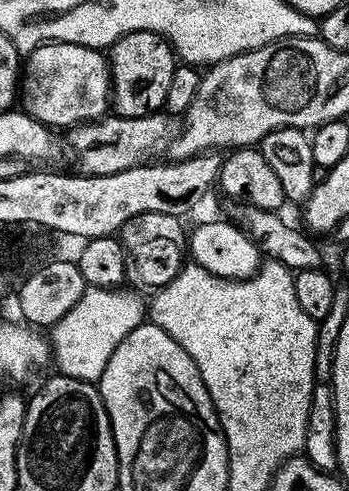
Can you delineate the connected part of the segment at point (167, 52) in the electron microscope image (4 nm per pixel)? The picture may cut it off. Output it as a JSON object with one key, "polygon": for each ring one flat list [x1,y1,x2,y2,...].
{"polygon":[[156,32,125,34,109,49,111,104,114,115,125,118,152,116,166,105,169,82,177,67,175,49]]}

